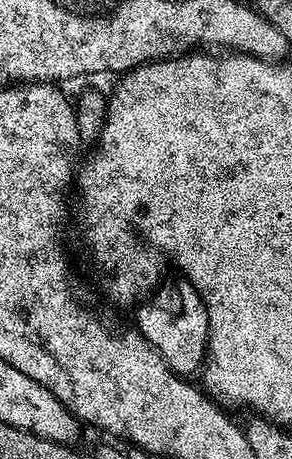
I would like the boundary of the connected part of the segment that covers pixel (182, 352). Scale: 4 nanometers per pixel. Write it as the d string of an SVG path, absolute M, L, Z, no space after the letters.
M187 286L185 290L182 295L182 311L165 311L162 307L139 306L136 330L156 349L156 353L160 353L160 357L170 366L174 374L194 377L201 372L202 365L206 361L210 322L206 303L199 297L196 288Z

